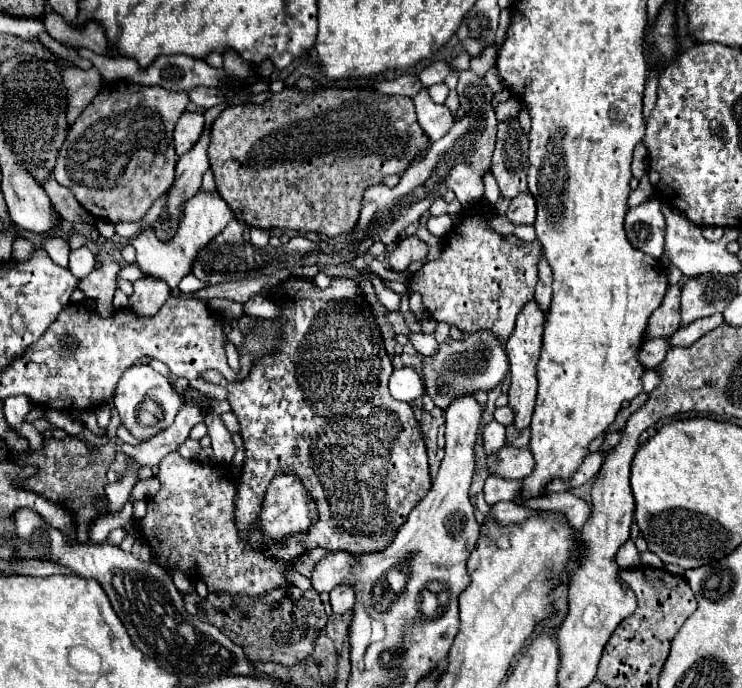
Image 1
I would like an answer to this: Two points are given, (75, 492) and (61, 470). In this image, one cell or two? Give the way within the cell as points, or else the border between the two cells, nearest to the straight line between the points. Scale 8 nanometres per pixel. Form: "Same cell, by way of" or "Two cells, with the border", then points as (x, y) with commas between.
Same cell, by way of (71, 481)

